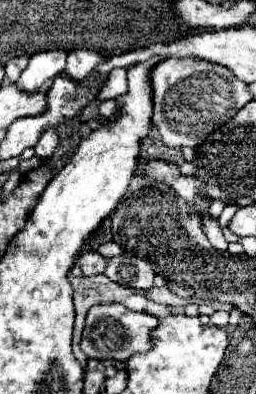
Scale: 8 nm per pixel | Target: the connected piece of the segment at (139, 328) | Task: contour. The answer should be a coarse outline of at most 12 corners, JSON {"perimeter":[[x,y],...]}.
{"perimeter":[[120,303],[88,311],[82,351],[126,363],[160,319]]}

